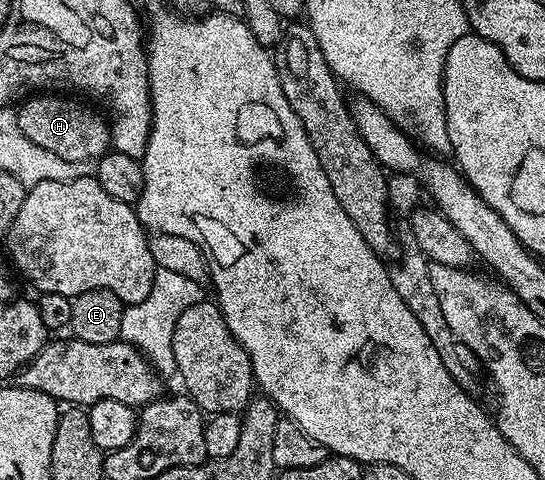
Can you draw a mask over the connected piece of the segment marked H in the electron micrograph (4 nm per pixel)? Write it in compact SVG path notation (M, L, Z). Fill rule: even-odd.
M38 93L27 98L25 100L27 103L22 108L17 108L16 111L20 133L24 133L24 137L28 137L28 141L32 141L32 145L40 145L40 149L48 149L50 152L56 153L56 157L64 157L64 161L84 161L85 159L97 161L112 147L109 122L93 106L85 107L84 104L77 103L74 99L61 99L58 95L61 94Z

